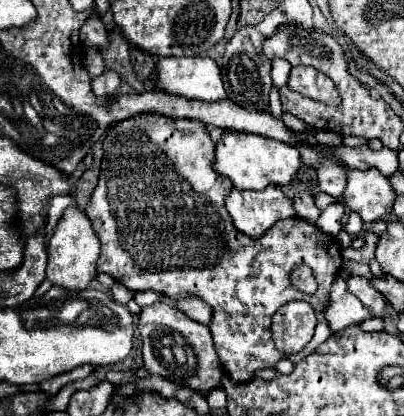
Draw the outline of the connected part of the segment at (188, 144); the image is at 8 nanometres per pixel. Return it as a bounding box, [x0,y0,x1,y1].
[86,114,342,384]

